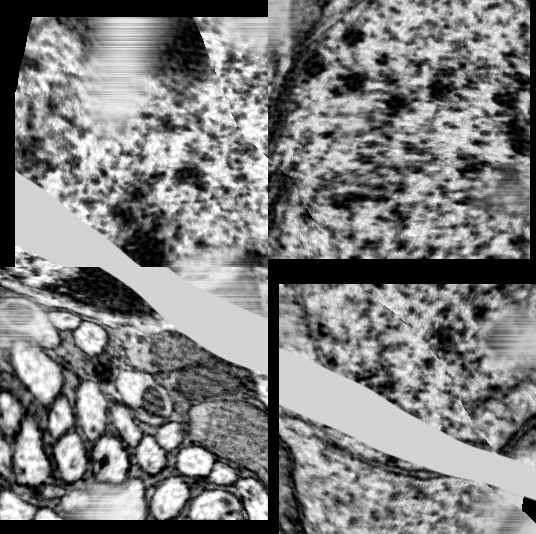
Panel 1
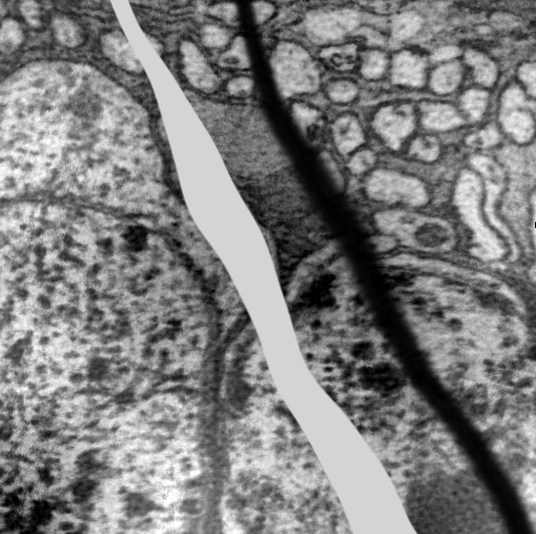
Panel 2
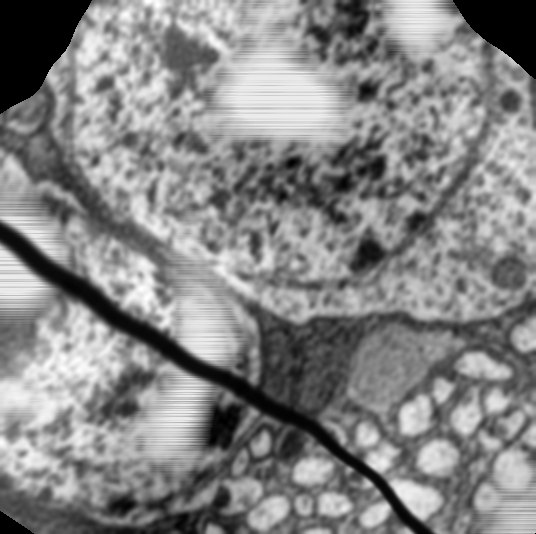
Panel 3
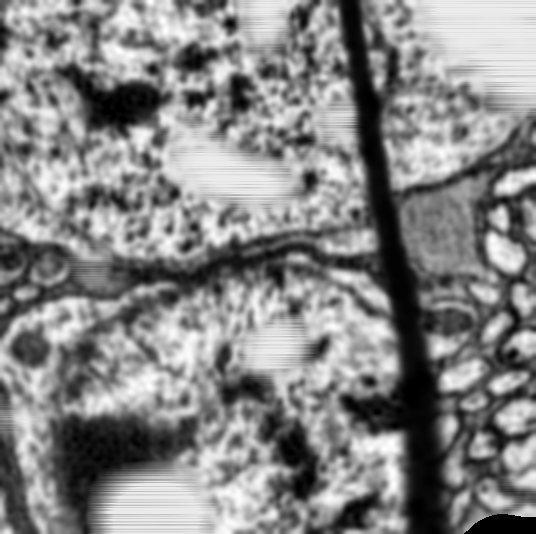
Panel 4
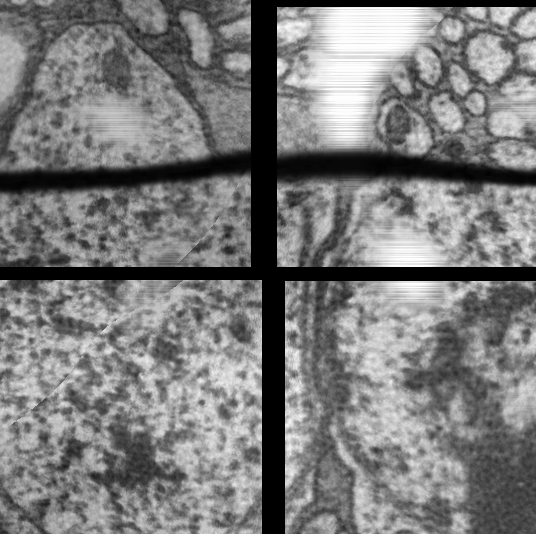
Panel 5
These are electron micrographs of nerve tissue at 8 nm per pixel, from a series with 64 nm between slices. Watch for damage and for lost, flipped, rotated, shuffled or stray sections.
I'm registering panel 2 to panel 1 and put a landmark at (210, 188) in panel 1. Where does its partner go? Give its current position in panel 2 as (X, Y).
(360, 372)

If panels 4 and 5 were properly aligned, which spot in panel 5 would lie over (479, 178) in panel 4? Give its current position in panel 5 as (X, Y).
(198, 87)

